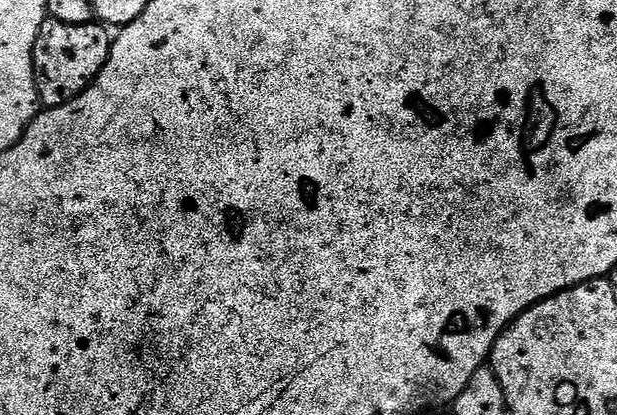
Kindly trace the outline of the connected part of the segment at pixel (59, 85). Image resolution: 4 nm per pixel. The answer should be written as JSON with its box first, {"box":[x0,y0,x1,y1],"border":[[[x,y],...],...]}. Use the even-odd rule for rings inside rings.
{"box":[33,19,112,109],"border":[[[50,19],[44,21],[33,51],[35,84],[39,86],[40,102],[52,109],[82,95],[105,67],[111,54],[112,40],[112,30],[102,23],[78,25]]]}

